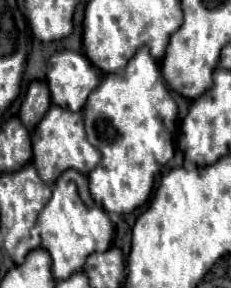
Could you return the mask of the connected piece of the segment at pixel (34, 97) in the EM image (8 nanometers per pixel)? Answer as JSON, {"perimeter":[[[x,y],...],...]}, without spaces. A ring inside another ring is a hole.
{"perimeter":[[[42,80],[30,82],[26,98],[24,98],[22,108],[20,108],[22,124],[28,130],[34,130],[48,108],[50,108],[50,90],[48,90],[46,82],[42,82]]]}

